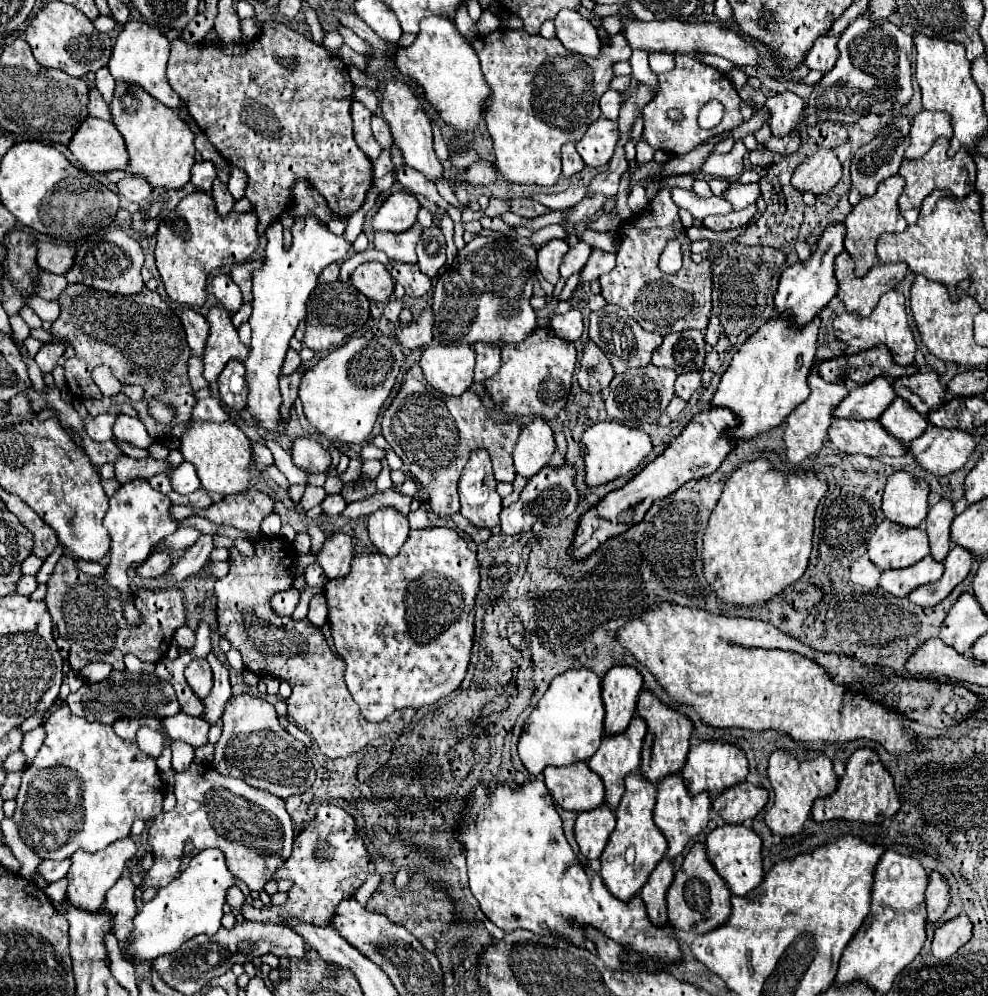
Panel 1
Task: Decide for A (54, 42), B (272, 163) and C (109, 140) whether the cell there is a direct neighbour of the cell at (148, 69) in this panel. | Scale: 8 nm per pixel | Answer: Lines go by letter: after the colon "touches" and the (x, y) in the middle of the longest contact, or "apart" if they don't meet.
A: touches (110, 55)
B: touches (168, 81)
C: apart

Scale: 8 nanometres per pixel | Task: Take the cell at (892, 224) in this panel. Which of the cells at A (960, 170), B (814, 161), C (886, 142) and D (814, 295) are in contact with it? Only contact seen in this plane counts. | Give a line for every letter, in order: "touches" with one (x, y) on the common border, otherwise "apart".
A: touches (898, 199)
B: apart
C: touches (879, 184)
D: touches (844, 235)

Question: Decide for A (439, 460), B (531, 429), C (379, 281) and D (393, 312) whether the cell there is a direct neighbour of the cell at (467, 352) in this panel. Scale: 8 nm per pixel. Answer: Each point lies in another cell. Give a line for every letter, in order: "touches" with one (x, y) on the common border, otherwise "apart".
A: touches (434, 387)
B: apart
C: apart
D: apart

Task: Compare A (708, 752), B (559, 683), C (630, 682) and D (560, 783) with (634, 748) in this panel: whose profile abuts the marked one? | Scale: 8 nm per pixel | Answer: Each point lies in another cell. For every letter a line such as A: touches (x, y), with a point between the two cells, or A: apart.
A: apart
B: touches (596, 749)
C: touches (624, 729)
D: touches (600, 778)

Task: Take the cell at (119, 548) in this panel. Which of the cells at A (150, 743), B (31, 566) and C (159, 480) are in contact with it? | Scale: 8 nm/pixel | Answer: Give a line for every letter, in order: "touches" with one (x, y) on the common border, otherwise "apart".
A: apart
B: apart
C: touches (155, 489)

